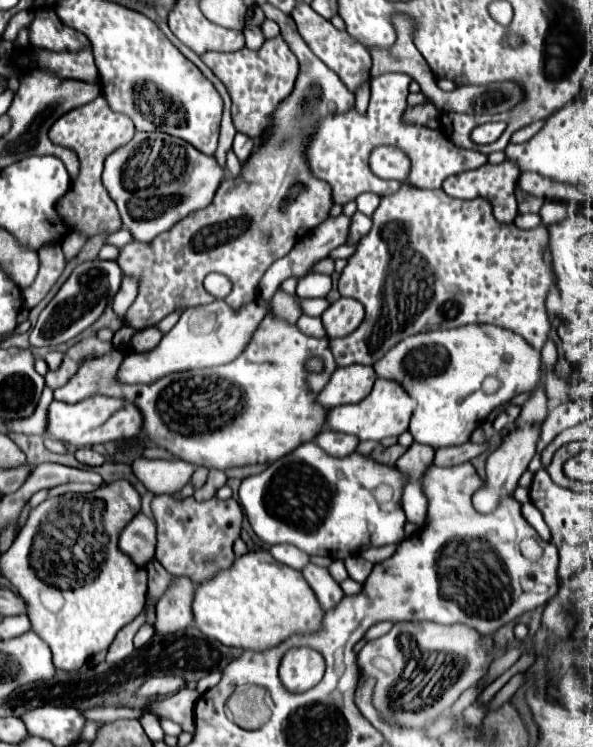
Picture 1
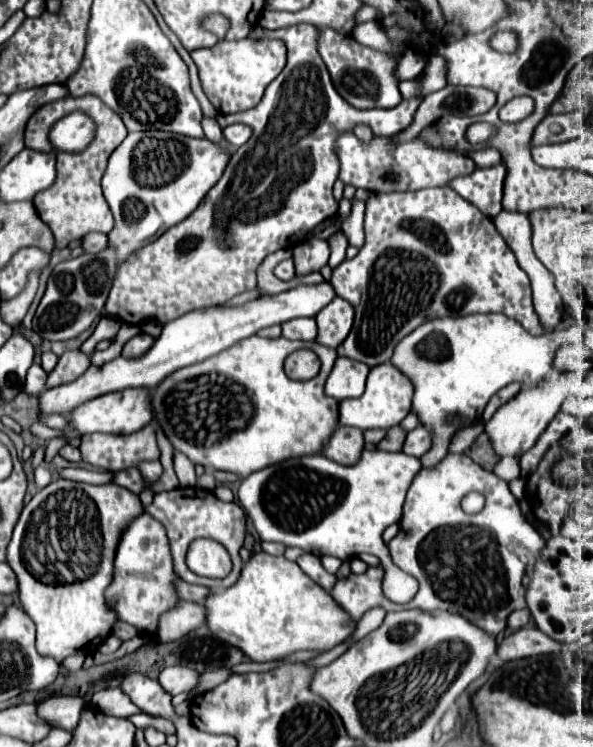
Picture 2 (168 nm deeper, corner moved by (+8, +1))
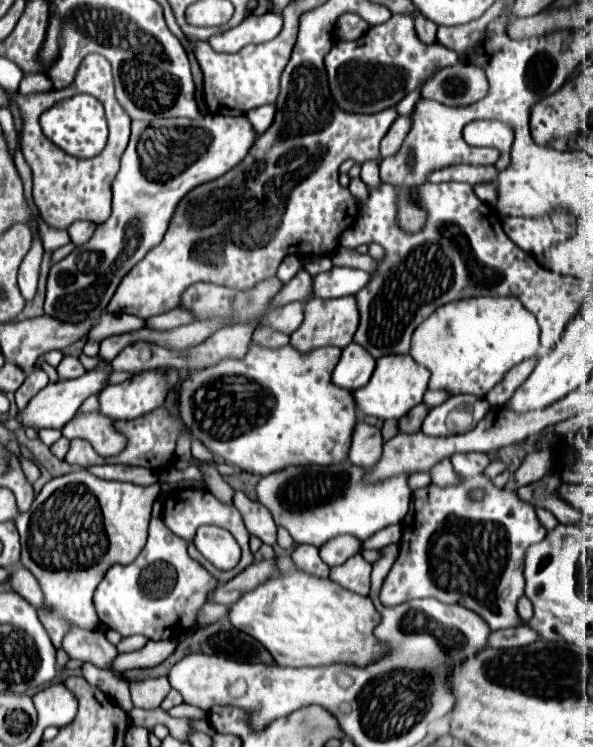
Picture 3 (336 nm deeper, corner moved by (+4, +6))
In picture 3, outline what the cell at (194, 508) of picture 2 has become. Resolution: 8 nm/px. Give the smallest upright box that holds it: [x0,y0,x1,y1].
[163,488,253,582]

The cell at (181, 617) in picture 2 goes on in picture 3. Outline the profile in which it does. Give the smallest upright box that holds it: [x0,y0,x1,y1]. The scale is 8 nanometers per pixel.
[195,602,227,626]

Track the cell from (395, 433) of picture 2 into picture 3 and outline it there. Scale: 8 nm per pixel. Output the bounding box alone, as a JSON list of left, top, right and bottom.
[399,404,427,434]

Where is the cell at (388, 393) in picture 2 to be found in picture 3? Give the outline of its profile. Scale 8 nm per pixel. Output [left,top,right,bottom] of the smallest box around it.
[353,356,429,420]

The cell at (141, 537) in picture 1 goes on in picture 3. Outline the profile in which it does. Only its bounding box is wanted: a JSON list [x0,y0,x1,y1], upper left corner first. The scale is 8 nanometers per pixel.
[95,518,217,640]

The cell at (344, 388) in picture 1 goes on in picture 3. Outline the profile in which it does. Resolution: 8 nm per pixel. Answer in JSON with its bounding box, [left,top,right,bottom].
[333,344,375,392]

